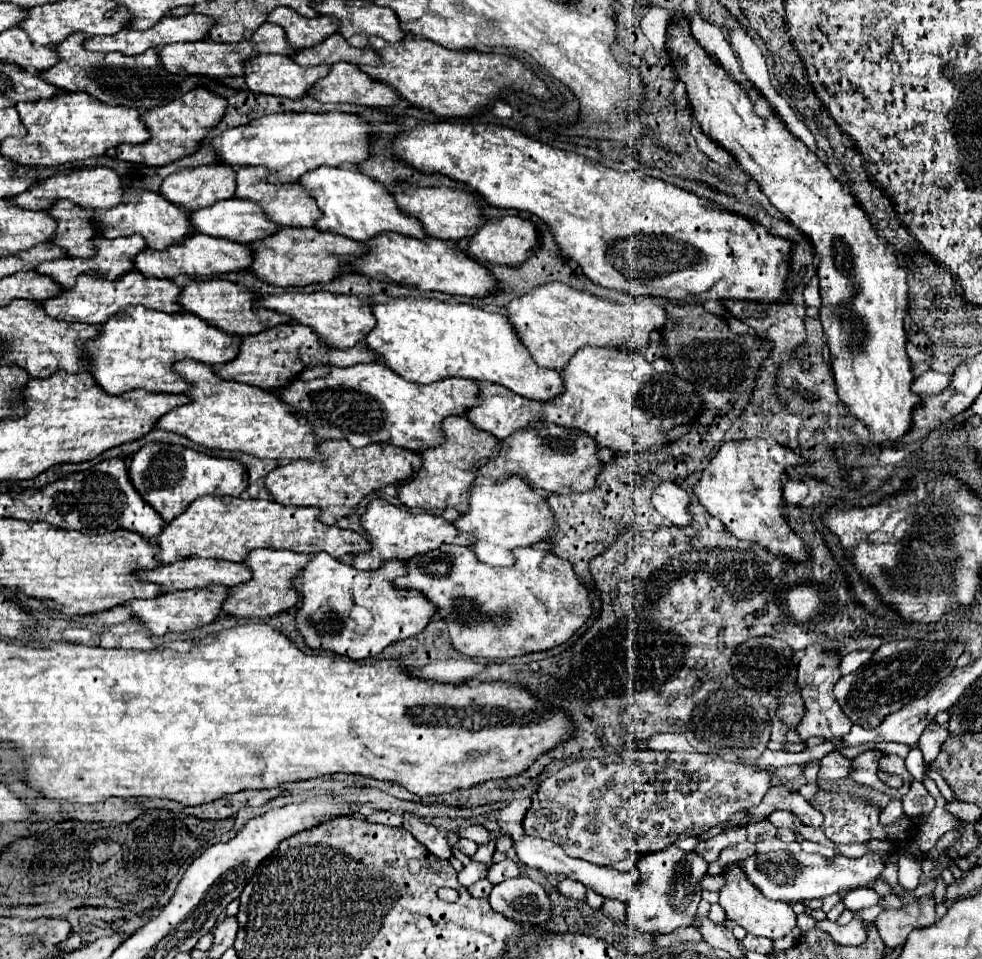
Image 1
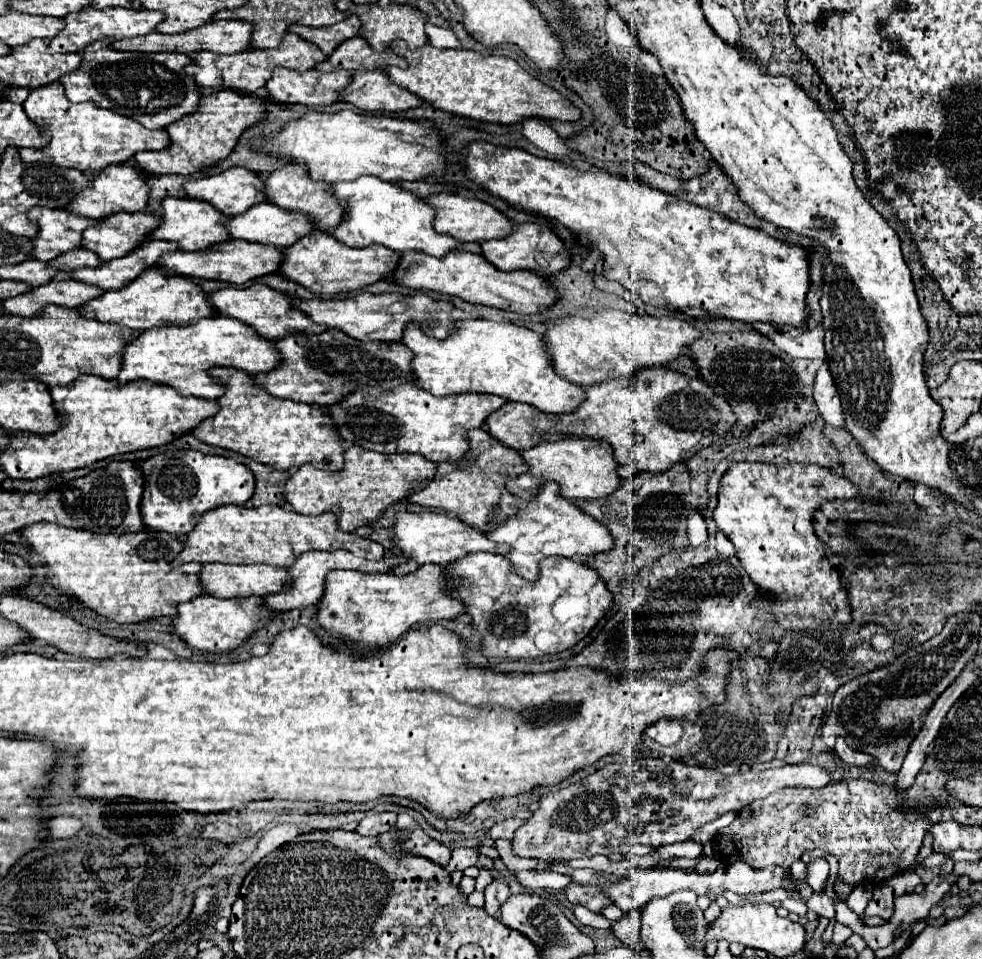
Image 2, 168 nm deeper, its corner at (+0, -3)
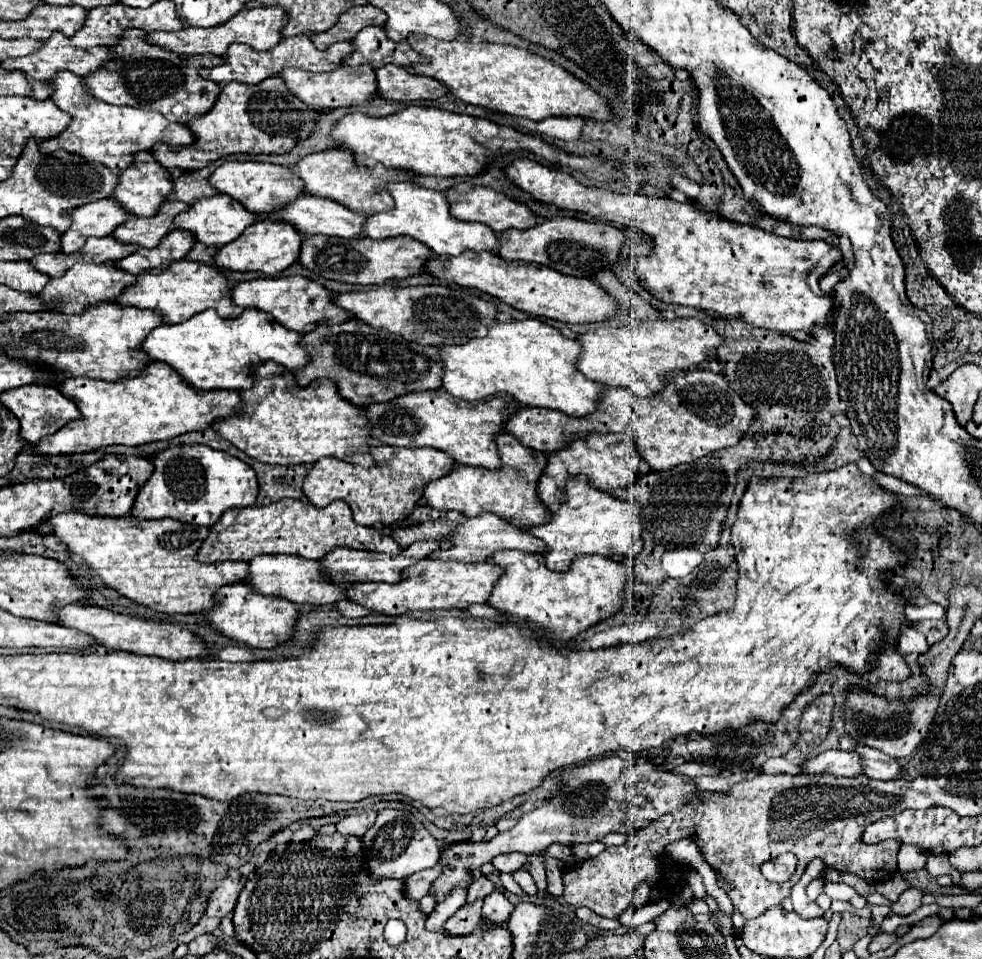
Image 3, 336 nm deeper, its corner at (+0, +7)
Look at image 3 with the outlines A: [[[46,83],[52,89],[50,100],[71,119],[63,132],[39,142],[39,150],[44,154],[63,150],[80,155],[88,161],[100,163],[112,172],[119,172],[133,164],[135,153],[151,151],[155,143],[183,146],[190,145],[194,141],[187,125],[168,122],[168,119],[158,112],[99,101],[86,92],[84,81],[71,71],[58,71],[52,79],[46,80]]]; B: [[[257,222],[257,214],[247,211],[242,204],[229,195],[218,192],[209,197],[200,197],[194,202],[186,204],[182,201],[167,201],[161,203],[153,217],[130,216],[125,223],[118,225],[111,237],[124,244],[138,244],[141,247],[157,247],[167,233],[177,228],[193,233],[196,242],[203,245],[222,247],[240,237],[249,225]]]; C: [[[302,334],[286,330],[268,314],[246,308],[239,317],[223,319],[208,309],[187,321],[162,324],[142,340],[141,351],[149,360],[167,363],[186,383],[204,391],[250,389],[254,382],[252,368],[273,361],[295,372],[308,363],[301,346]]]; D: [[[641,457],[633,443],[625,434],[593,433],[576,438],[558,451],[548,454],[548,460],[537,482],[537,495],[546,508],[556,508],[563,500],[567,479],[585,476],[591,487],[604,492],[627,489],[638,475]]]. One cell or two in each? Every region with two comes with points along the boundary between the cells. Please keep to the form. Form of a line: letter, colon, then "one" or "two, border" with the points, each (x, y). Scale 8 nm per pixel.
A: one
B: two, border (189, 204), (186, 209), (173, 219), (175, 227)
C: one
D: one

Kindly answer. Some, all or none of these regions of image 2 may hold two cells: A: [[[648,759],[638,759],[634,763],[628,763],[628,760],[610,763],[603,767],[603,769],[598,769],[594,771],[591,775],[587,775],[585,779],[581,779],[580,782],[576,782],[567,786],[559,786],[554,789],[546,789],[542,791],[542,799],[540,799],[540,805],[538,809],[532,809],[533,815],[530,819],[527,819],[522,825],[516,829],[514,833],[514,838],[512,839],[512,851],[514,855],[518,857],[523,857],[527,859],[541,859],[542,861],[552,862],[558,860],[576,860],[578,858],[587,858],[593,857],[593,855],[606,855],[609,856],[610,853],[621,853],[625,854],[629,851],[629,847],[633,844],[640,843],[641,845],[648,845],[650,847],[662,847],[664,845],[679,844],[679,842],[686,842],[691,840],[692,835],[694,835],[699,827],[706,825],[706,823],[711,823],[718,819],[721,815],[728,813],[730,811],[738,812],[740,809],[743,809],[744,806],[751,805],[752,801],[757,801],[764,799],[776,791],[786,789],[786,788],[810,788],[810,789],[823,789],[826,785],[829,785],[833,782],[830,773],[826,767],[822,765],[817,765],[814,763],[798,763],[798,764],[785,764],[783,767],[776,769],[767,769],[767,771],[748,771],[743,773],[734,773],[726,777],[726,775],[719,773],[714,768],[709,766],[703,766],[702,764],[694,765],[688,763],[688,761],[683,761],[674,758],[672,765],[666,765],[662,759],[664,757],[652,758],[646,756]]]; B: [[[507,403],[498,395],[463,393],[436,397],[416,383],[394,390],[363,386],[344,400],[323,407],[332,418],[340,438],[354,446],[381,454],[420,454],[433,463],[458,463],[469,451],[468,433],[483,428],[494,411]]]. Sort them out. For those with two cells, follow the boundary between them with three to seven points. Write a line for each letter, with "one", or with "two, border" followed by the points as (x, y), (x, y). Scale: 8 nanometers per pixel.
A: one
B: one

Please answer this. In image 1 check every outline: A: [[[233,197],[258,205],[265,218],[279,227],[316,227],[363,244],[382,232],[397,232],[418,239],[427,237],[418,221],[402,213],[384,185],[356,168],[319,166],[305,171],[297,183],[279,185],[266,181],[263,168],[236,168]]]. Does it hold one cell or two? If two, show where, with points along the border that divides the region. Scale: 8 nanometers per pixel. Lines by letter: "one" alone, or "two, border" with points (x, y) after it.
A: two, border (296, 184), (317, 205), (320, 216), (313, 223), (314, 226)

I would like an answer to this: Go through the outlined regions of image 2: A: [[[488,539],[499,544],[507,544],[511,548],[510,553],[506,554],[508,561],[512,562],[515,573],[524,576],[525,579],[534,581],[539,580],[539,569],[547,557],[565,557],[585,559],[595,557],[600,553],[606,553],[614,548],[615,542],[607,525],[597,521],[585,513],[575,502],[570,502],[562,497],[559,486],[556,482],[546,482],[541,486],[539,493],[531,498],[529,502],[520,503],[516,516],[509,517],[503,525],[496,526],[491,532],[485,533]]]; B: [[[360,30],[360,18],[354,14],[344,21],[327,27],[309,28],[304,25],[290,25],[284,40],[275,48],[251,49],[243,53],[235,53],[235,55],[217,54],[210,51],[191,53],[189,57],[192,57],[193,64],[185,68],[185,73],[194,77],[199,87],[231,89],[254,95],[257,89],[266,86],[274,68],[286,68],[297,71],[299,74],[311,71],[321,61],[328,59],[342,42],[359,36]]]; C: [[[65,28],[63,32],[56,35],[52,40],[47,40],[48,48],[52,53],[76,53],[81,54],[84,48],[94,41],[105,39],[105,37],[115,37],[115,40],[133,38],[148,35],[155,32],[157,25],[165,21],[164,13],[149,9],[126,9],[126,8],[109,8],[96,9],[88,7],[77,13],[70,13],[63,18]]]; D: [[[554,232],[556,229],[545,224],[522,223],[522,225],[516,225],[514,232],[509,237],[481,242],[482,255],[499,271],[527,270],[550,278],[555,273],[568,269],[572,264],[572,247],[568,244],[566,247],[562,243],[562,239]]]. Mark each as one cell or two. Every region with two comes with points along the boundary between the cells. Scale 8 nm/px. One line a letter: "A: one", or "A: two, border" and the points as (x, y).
A: one
B: two, border (287, 32), (293, 32), (301, 38), (312, 42), (328, 56)
C: one
D: one

